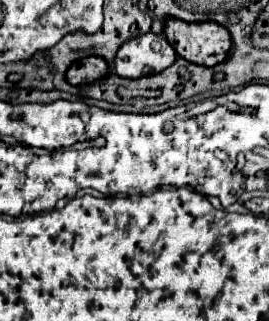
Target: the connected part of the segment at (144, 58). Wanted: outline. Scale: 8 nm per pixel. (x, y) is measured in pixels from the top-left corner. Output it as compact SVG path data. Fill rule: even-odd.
M145 34L137 36L115 56L113 72L121 78L143 78L147 74L159 74L177 60L177 52L165 36Z

